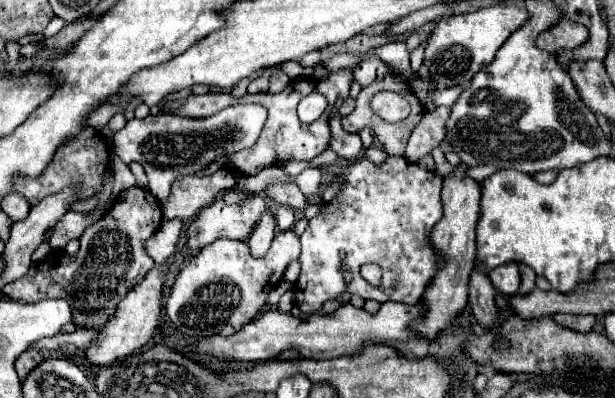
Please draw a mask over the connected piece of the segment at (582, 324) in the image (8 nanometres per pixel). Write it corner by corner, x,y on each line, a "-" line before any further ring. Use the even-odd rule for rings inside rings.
554,314
552,320
564,328
570,328
574,332
590,332
594,326
594,316
582,316
582,314

